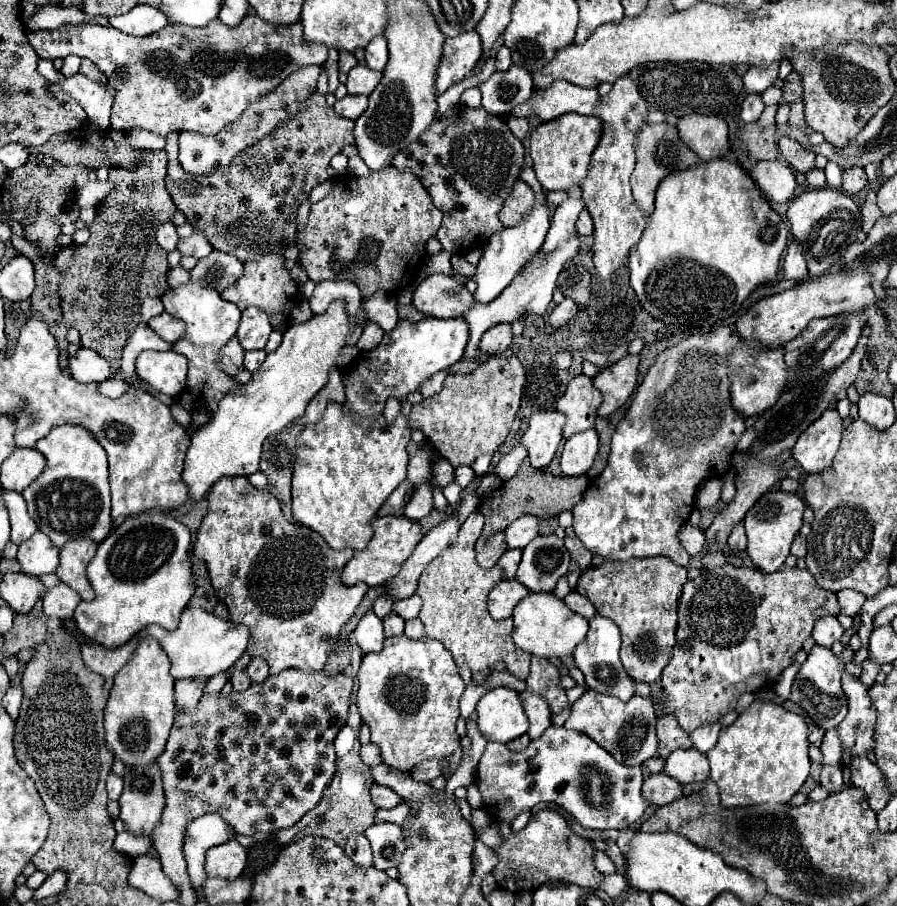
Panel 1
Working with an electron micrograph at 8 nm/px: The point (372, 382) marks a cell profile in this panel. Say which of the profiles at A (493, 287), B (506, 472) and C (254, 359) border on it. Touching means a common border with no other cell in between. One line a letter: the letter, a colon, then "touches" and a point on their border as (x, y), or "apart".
A: apart
B: apart
C: apart

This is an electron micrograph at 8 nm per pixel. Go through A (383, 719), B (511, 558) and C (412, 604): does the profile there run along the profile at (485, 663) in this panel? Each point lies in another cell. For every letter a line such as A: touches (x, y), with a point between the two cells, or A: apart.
A: touches (444, 647)
B: touches (500, 571)
C: touches (421, 603)

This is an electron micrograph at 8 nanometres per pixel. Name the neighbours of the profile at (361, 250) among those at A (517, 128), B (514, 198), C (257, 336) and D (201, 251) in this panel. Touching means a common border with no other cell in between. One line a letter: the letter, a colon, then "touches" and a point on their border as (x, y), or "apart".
A: apart
B: apart
C: apart
D: apart

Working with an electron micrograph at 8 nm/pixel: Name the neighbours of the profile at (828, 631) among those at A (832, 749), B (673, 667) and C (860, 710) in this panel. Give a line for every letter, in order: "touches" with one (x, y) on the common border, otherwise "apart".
A: apart
B: touches (816, 620)
C: apart

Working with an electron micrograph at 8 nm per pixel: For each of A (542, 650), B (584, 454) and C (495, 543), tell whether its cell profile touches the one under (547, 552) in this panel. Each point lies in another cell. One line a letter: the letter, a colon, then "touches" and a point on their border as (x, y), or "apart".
A: touches (542, 591)
B: apart
C: apart

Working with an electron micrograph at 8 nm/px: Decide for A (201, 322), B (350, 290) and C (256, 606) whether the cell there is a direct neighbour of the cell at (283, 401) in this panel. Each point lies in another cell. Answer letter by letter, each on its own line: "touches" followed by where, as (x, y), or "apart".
A: touches (229, 392)
B: touches (342, 307)
C: touches (225, 477)

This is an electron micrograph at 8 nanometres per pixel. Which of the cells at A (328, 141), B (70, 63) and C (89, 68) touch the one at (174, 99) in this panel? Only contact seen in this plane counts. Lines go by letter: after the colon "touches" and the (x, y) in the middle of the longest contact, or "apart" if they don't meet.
A: touches (170, 132)
B: touches (73, 55)
C: touches (97, 66)

